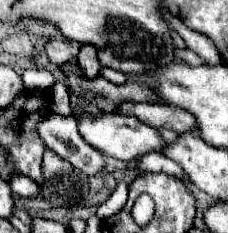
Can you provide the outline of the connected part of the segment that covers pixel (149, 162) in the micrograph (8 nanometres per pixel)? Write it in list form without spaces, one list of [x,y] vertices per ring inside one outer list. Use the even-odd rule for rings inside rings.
[[[147,154],[143,158],[137,160],[137,174],[143,174],[143,172],[165,172],[169,176],[175,176],[175,178],[181,178],[181,180],[189,180],[187,174],[183,172],[183,168],[173,162],[171,158],[167,158],[165,154]]]

